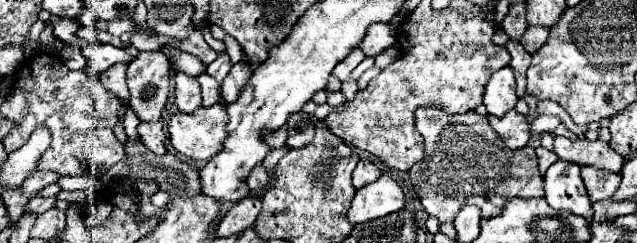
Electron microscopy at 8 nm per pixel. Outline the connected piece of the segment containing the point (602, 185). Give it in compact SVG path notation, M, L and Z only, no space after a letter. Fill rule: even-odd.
M583 166L581 168L581 178L583 178L585 186L587 186L587 194L589 194L591 202L599 202L599 200L611 198L613 192L621 184L621 176L619 174L597 170L597 168L591 168L591 166Z

